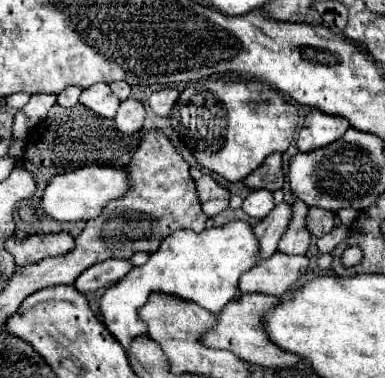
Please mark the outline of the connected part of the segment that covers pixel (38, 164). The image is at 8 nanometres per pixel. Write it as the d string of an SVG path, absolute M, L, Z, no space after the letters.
M54 104L48 112L48 118L30 130L22 154L24 168L32 172L38 184L32 198L40 200L52 176L58 176L68 170L76 170L80 166L90 166L90 164L128 166L138 148L138 142L140 142L140 134L132 134L132 136L122 134L116 128L114 120L96 116L92 110L84 108L82 104L76 104L74 108L62 108Z

